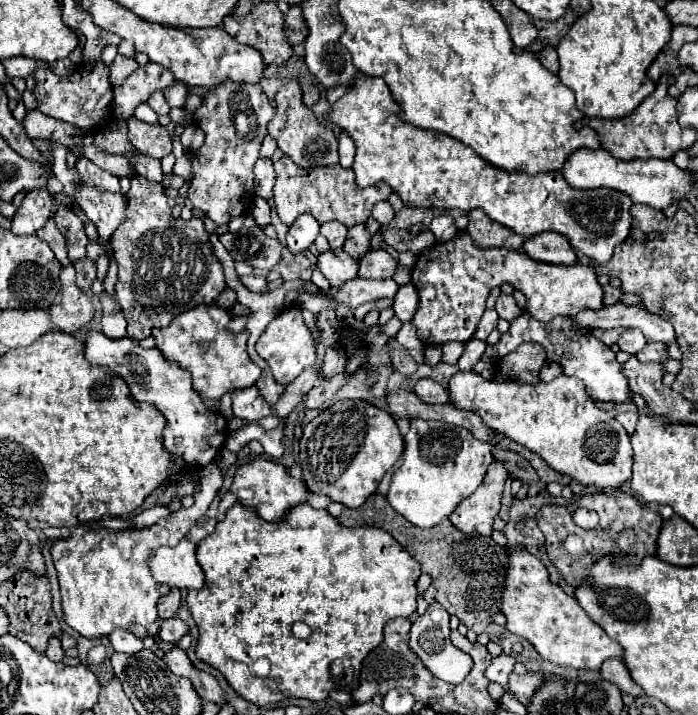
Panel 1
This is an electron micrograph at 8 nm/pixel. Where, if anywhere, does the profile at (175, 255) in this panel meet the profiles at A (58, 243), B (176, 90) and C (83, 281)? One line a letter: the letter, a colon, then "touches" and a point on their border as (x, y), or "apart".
A: apart
B: apart
C: apart

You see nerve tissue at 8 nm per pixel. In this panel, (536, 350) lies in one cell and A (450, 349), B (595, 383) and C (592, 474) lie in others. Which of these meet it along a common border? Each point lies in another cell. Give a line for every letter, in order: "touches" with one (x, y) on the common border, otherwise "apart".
A: apart
B: touches (528, 342)
C: touches (523, 382)

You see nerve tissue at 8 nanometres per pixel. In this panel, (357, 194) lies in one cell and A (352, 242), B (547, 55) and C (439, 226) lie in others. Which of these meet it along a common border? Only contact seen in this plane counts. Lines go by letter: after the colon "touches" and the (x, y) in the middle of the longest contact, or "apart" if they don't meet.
A: touches (356, 224)
B: apart
C: apart

